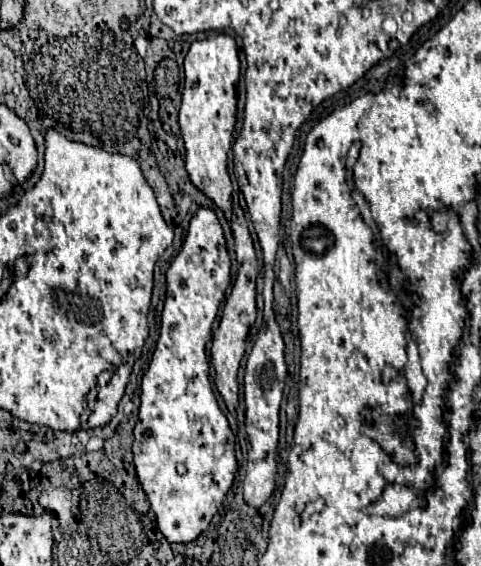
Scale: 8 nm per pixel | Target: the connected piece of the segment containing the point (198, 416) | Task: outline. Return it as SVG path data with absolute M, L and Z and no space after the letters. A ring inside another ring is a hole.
M200 207L190 219L182 251L166 271L166 301L160 317L160 337L156 341L150 367L142 377L140 419L134 427L136 475L156 515L158 531L170 543L192 543L202 531L208 529L212 517L234 483L234 473L238 467L234 455L234 433L214 397L210 385L210 365L206 357L206 341L212 337L212 323L225 300L228 285L230 255L222 225L212 209Z

